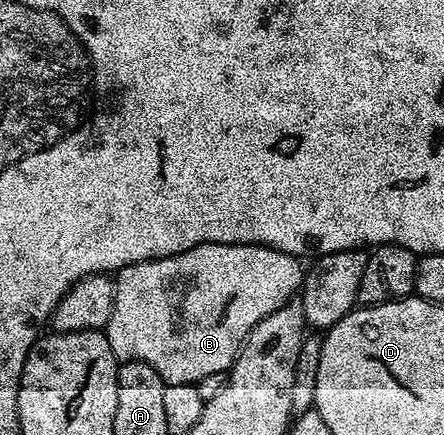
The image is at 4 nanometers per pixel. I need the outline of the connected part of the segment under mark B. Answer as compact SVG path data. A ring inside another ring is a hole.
M205 243L204 245L196 245L184 253L176 253L172 257L153 259L152 261L122 267L113 276L114 300L112 301L112 313L108 317L104 328L104 334L108 337L108 345L112 345L112 353L117 355L119 360L135 359L136 361L144 361L156 373L160 373L163 381L172 385L196 384L202 378L211 376L212 373L229 372L230 366L236 361L242 343L248 337L248 333L252 333L252 329L256 325L260 325L260 321L264 321L264 317L268 317L268 313L276 313L276 309L280 309L285 303L291 302L299 294L304 278L304 263L303 267L302 263L303 260L297 255L280 253L276 249L264 245Z

